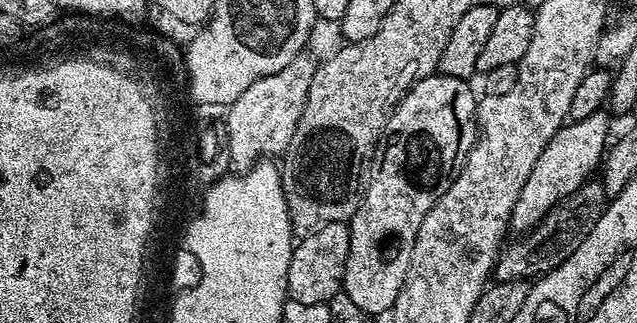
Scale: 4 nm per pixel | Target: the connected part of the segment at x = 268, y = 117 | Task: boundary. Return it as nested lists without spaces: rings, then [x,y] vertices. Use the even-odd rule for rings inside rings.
[[[302,53],[287,65],[287,69],[279,69],[279,73],[255,81],[255,85],[250,85],[235,102],[229,104],[229,116],[223,122],[223,128],[231,149],[230,161],[238,172],[248,171],[266,157],[280,156],[291,145],[315,70],[314,60],[307,56]]]

